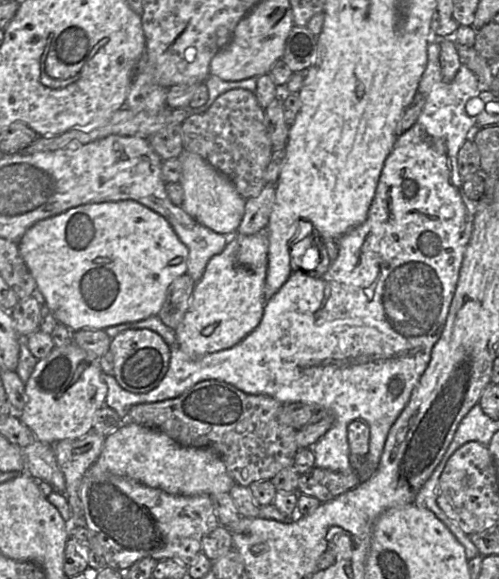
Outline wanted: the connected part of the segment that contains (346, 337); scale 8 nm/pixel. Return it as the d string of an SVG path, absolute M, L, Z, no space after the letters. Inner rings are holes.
M431 39L428 43L427 64L417 89L417 91L421 93L425 99L423 109L416 122L403 134L397 137L391 153L385 160L381 175L379 177L375 196L369 208L366 220L361 225L355 227L337 239L339 253L337 258L331 262L328 271L320 277L314 277L311 275L311 267L305 271L294 271L282 287L277 291L277 293L267 300L263 317L259 325L249 335L229 349L206 354L198 359L191 359L187 354L180 350L180 348L176 345L175 331L166 326L157 315L137 322L123 323L104 329L107 335L111 338L114 338L120 332L128 329L149 329L159 334L165 343L171 347L171 358L168 370L160 383L149 392L132 393L124 390L113 376L102 372L101 377L108 387L104 403L105 406L115 410L122 420L126 420L127 413L133 405L154 403L176 398L201 381L218 380L231 384L247 394L268 395L283 405L291 403L305 403L311 405L317 411L325 411L330 413L334 418L333 425L312 447L312 452L315 458L314 467L341 472L344 474L350 474L353 471L356 471L358 473L360 483L365 482L375 473L378 468L389 431L408 404L413 390L428 367L432 349L439 340L444 329L449 308L455 294L464 253L472 235L475 214L478 210L478 201L470 200L464 194L462 187L463 179L458 171L457 155L464 142L471 139L471 135L476 129L480 129L476 127L474 117L467 113L466 104L470 99L478 98L480 91L482 91L482 86L478 82L475 74L464 64L461 64L452 81L444 81L439 60L439 40L440 39ZM355 420L364 421L370 428L369 452L365 456L363 464L357 470L352 469L350 466L349 455L351 453L347 440L347 427L352 421Z

